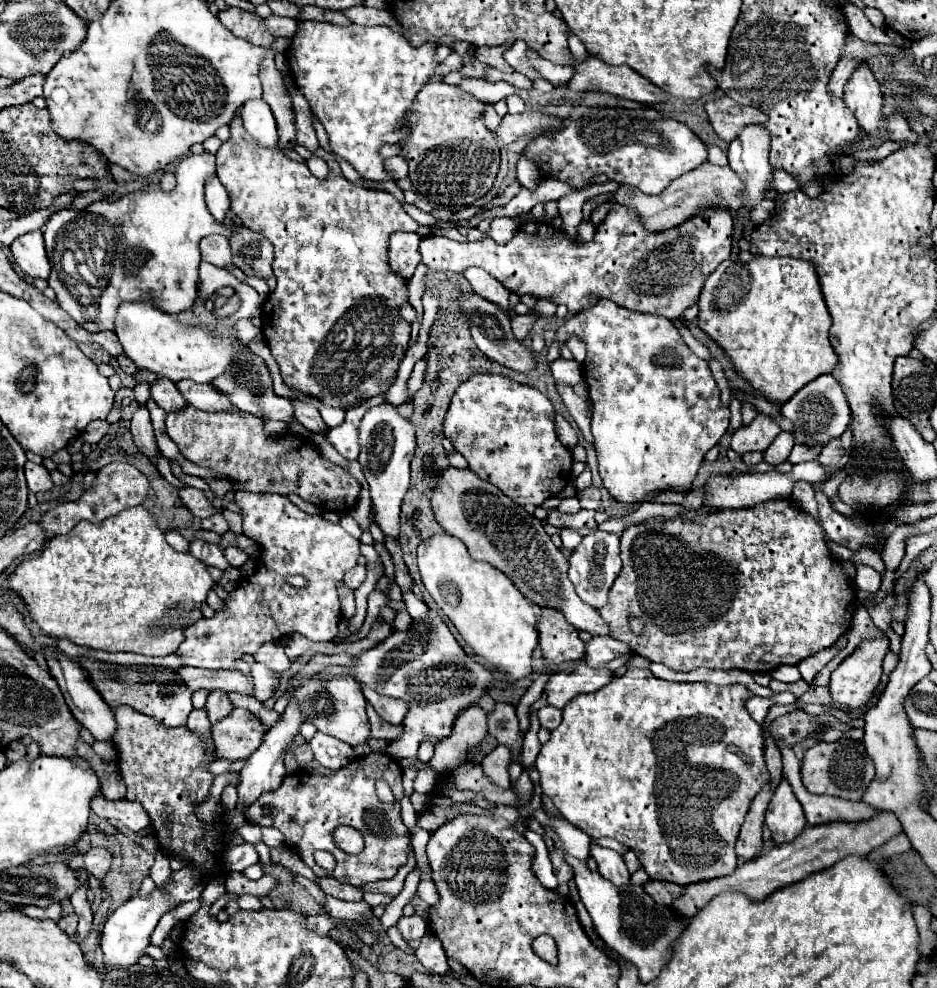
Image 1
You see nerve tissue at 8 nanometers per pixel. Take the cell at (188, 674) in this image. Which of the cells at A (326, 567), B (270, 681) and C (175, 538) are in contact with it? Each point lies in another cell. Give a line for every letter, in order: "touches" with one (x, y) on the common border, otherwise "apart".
A: touches (208, 668)
B: touches (253, 685)
C: apart

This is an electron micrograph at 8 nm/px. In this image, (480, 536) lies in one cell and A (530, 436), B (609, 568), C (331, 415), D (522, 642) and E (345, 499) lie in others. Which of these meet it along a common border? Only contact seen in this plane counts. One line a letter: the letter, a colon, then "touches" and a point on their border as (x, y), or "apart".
A: touches (494, 485)
B: touches (574, 587)
C: apart
D: touches (491, 564)
E: apart

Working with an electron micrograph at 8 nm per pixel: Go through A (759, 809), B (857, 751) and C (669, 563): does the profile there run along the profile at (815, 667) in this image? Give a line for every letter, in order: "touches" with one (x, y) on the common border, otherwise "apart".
A: apart
B: apart
C: touches (822, 649)

